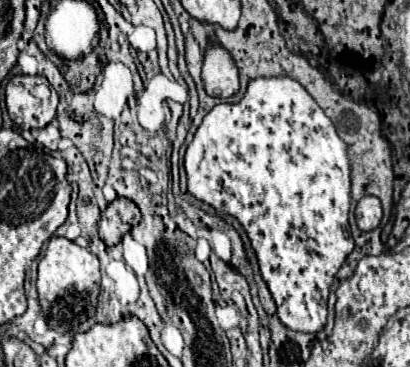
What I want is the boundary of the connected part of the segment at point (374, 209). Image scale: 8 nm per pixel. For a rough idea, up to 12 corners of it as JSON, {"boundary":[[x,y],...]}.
{"boundary":[[364,196],[356,206],[360,230],[374,230],[382,220],[376,196]]}

